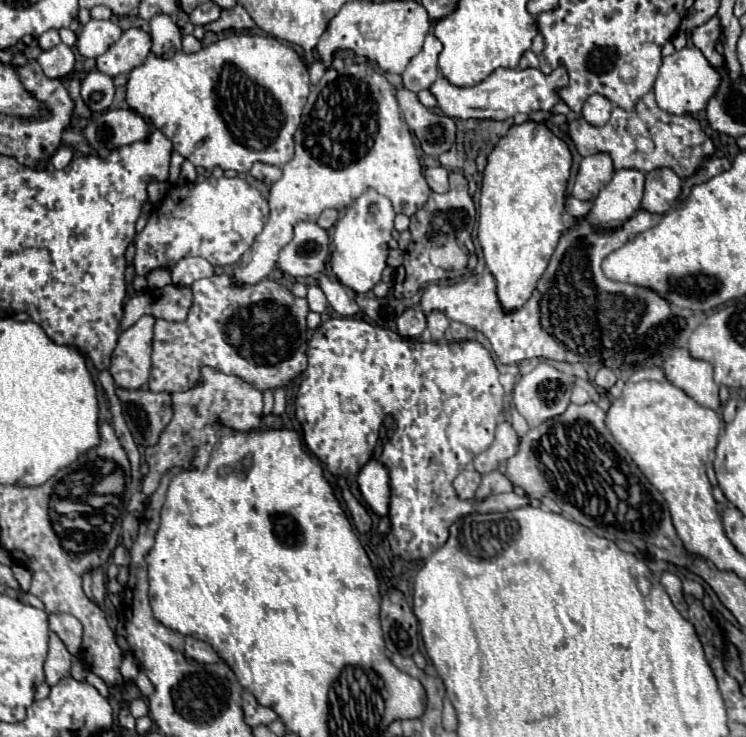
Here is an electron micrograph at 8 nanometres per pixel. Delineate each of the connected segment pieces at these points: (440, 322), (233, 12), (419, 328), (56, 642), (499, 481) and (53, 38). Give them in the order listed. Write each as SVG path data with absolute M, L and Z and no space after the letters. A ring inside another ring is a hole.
M433 311L433 315L427 315L427 329L431 331L433 341L443 341L447 327L449 327L449 319L441 315L441 311Z
M237 5L233 9L223 9L221 17L217 21L205 25L205 31L213 31L213 33L221 33L221 31L227 31L227 29L235 29L235 31L251 29L253 31L255 23L249 17L249 13L241 5Z
M407 309L397 319L397 331L401 337L421 339L423 329L425 329L425 315L421 315L421 311L417 311L417 309Z
M51 633L49 653L47 653L47 661L45 661L45 679L47 679L47 683L49 685L57 683L65 675L69 675L69 669L71 669L71 653L65 649L63 641L55 633Z
M491 471L481 479L479 489L475 491L475 501L483 501L489 495L497 495L497 493L507 493L513 491L513 485L509 483L509 479L505 479L503 473L499 471Z
M49 29L49 31L45 31L39 39L39 47L41 47L41 51L47 51L47 49L51 49L51 47L55 47L57 43L61 43L61 39L59 39L59 33L55 31L55 29Z

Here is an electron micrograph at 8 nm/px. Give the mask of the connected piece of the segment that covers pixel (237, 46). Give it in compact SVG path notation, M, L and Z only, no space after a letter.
M233 33L231 37L219 39L217 43L209 45L209 47L197 51L197 53L191 53L191 55L179 51L177 55L173 55L173 59L157 59L155 55L149 55L139 67L135 67L131 71L129 83L127 83L127 103L129 103L129 107L133 111L137 111L141 117L149 119L155 125L155 129L159 129L173 143L173 149L179 155L183 155L195 167L203 167L207 171L213 171L213 167L221 167L221 169L233 169L237 173L249 173L249 167L257 161L277 165L277 167L285 165L293 157L293 133L301 123L301 111L305 107L307 95L309 95L309 71L303 65L299 53L293 47L289 47L287 43L277 41L275 37L257 35L257 33Z

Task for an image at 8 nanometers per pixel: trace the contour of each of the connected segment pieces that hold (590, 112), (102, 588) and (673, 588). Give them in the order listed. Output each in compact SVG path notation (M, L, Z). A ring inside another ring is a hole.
M591 95L583 105L583 119L593 127L601 127L609 121L611 109L613 107L609 99L605 99L603 95Z
M93 569L83 575L83 591L97 605L103 603L107 594L105 575L102 569Z
M665 571L665 573L661 575L661 583L663 583L663 587L667 589L667 593L669 593L673 605L677 607L677 611L685 617L685 615L687 615L687 603L685 603L683 593L681 593L681 579L679 579L677 575Z

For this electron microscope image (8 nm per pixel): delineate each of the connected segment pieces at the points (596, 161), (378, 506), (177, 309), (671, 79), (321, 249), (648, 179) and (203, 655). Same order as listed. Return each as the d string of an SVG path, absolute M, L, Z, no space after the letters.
M609 155L585 157L575 177L573 197L581 201L593 201L599 195L599 191L611 181L611 177L613 177L613 161L609 159Z
M377 459L367 461L357 475L357 483L363 499L373 509L373 513L385 517L389 507L389 473L385 467Z
M167 285L155 291L137 293L125 305L121 329L131 327L143 315L153 315L155 319L167 321L185 321L191 305L193 305L191 287L183 285Z
M685 47L669 57L663 57L663 65L655 79L653 91L655 91L657 105L663 111L673 115L685 115L685 113L703 111L707 107L707 101L713 97L713 91L719 87L719 81L721 81L721 73L709 67L703 53L695 47Z
M299 223L293 241L281 251L279 269L293 277L317 275L325 269L329 255L329 235L317 223Z
M657 169L645 173L645 193L641 199L641 209L663 215L675 207L681 197L681 179L669 169Z
M185 637L185 656L195 659L200 664L217 663L219 661L219 655L213 651L211 645L197 641L193 637Z

